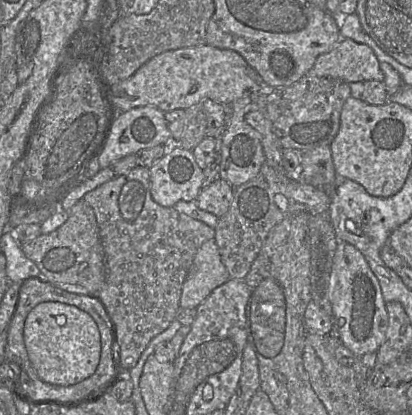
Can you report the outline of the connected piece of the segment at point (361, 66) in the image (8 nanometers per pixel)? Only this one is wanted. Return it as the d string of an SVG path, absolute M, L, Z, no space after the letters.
M342 38L331 51L319 55L308 74L347 83L384 81L384 73L373 50L347 38Z

